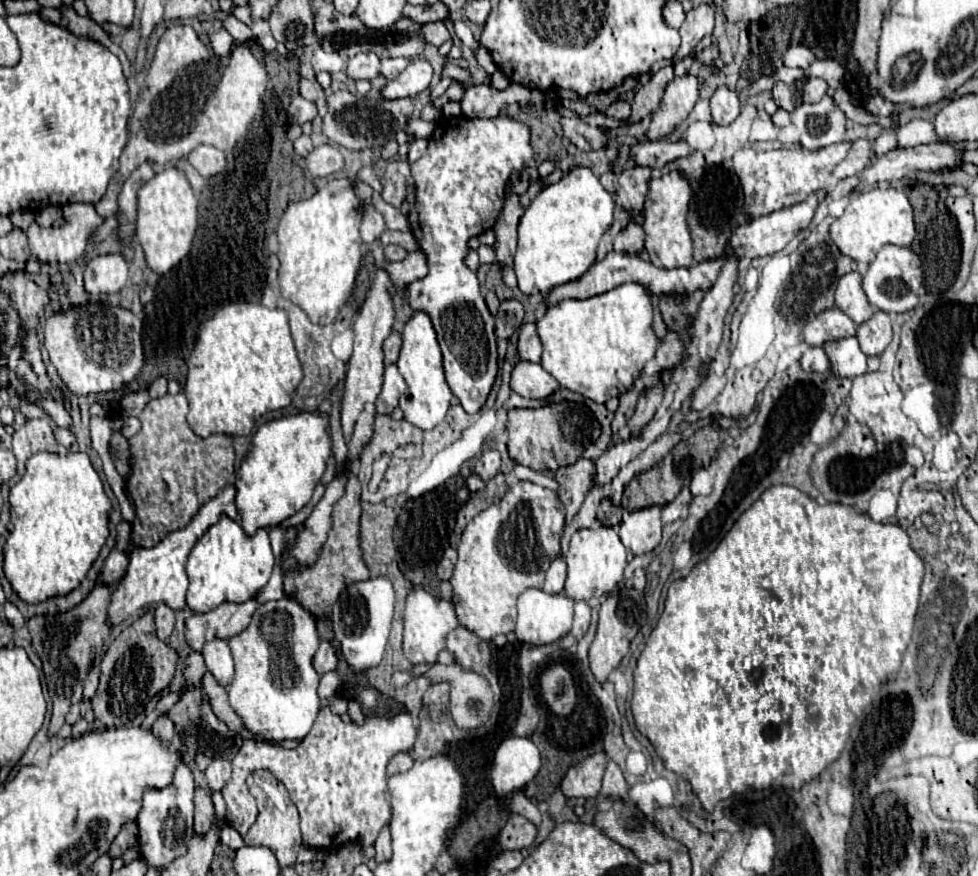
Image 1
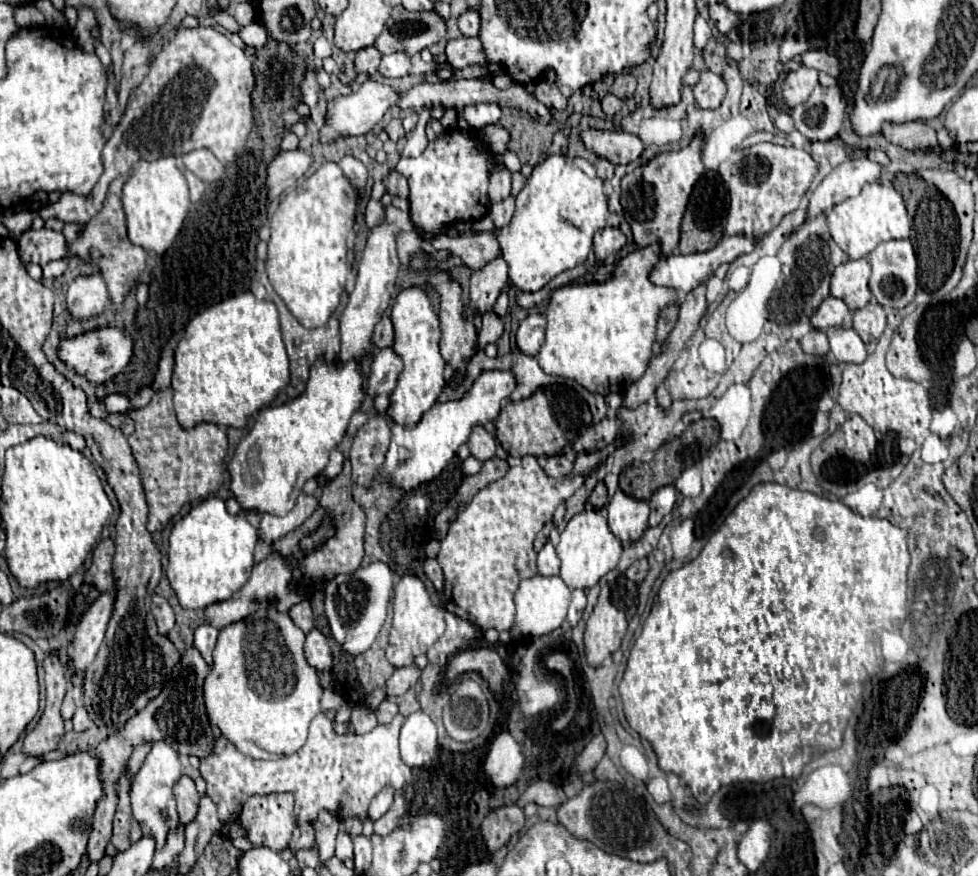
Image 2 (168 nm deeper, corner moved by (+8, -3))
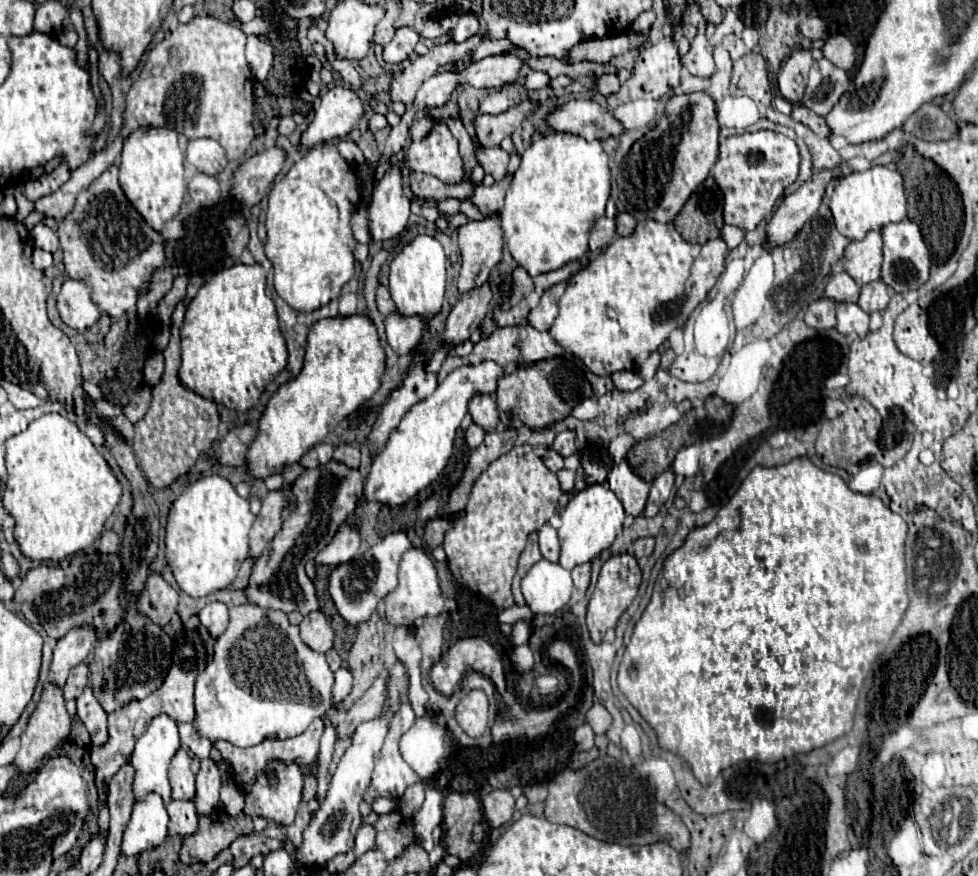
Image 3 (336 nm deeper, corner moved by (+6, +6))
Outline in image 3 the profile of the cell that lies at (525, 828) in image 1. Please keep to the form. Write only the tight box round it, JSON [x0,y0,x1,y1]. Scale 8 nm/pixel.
[483,790,515,828]

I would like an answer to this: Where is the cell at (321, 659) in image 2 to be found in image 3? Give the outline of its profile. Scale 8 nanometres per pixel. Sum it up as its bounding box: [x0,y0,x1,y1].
[299,610,333,652]

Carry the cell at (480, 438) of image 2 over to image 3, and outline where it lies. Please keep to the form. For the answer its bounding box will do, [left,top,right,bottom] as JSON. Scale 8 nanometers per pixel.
[469,394,499,430]

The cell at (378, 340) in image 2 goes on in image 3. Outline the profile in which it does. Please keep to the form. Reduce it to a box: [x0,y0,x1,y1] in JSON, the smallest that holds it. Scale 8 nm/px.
[377,284,395,316]

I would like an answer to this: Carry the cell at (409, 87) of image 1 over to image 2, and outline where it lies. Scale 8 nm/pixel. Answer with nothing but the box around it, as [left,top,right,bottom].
[321,79,401,141]

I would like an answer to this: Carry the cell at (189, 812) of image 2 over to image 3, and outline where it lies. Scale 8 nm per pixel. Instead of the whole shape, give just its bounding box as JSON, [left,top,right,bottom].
[169,748,195,800]

